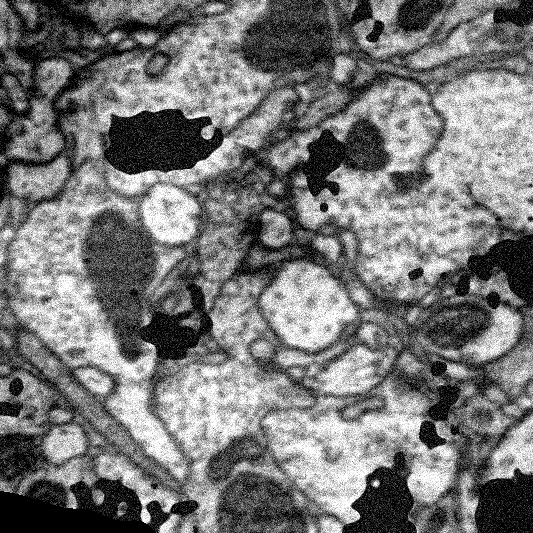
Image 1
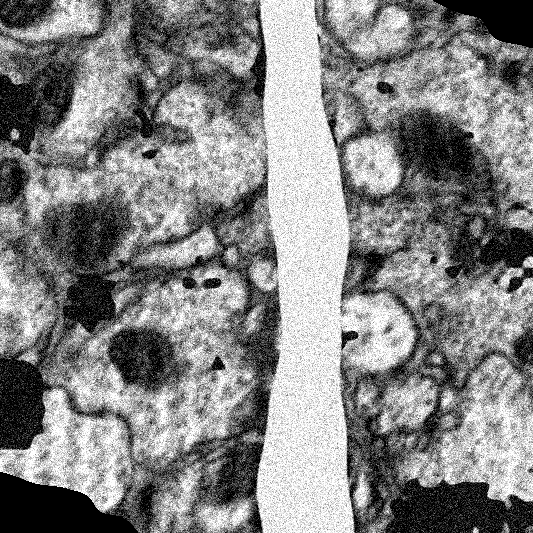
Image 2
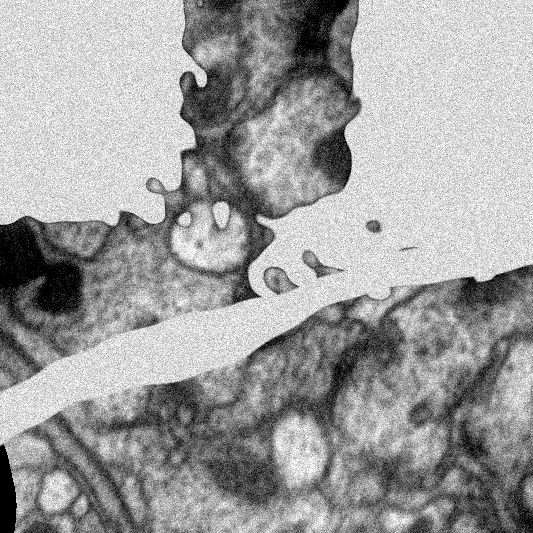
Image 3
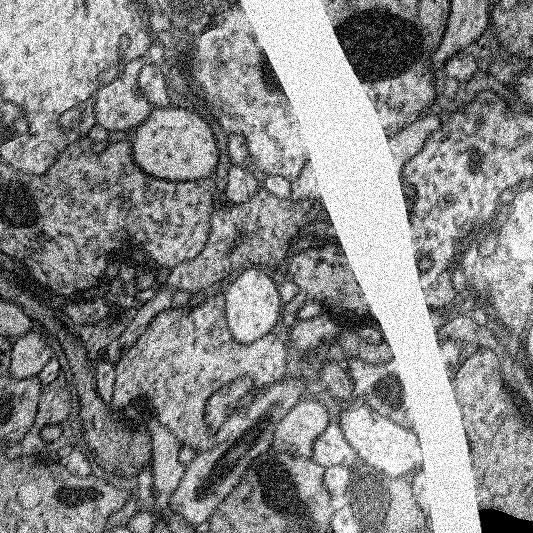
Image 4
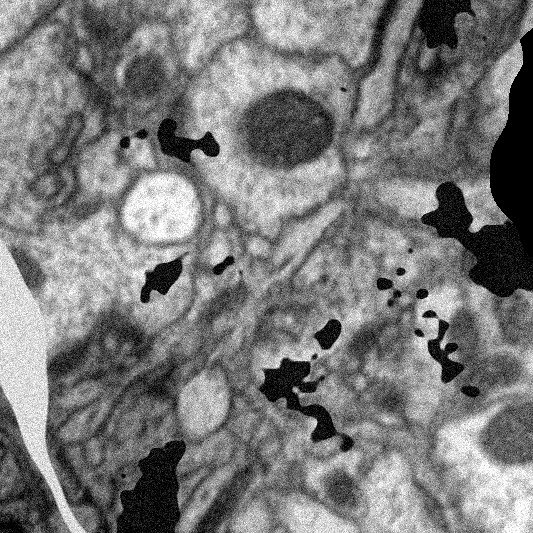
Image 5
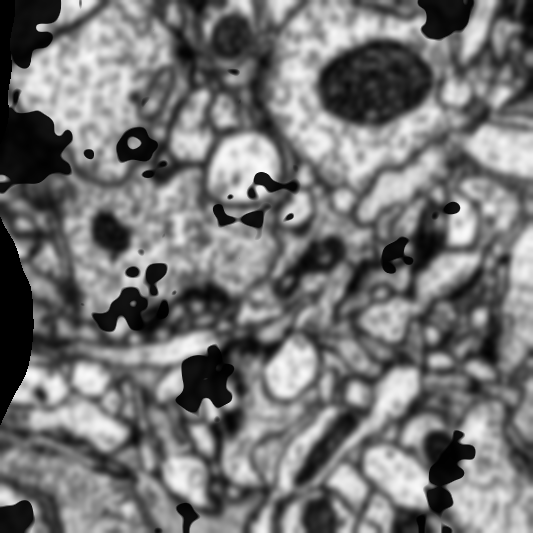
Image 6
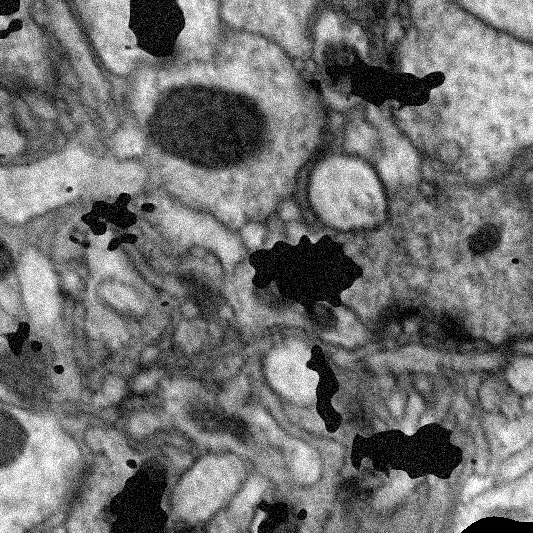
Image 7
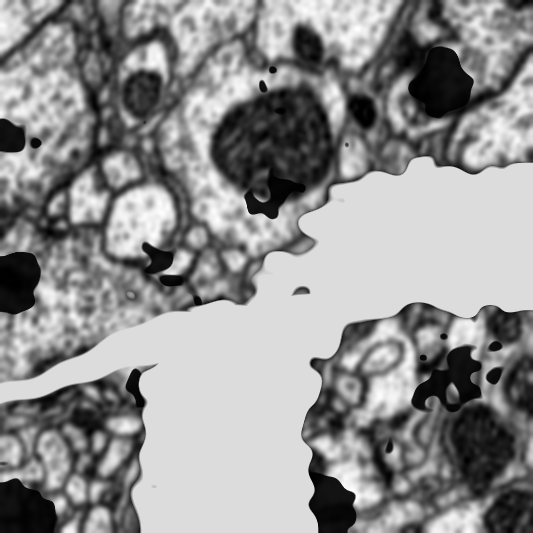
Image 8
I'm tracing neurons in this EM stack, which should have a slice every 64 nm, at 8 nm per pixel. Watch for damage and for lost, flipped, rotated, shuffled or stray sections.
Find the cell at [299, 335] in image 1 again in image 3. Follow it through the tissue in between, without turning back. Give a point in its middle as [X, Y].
[211, 236]

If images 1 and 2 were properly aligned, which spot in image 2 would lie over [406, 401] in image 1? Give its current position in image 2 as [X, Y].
[411, 467]

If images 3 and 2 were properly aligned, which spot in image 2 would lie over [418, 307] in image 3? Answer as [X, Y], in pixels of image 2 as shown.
[162, 230]

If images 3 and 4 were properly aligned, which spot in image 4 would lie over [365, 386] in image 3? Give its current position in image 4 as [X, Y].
[316, 253]

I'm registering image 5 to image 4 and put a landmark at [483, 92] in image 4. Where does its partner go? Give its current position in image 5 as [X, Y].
[365, 202]

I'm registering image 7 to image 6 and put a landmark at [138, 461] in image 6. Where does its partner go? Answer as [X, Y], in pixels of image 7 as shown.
[490, 466]

